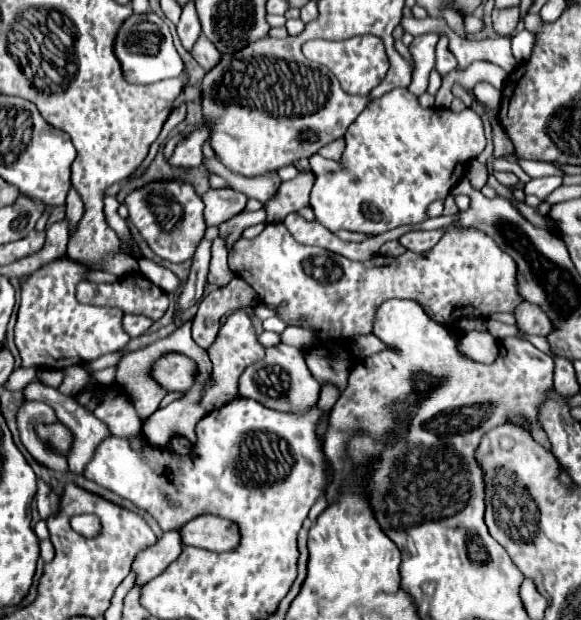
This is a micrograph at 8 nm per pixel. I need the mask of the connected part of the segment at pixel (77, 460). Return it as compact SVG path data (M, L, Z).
M35 378L33 382L29 382L29 384L25 386L23 396L25 396L27 400L41 400L41 402L47 402L49 406L53 406L55 412L57 412L57 418L59 418L63 424L67 424L69 430L75 434L75 442L73 442L73 448L71 448L71 452L69 452L69 470L71 470L73 474L81 474L83 468L85 468L85 464L87 464L89 458L93 456L97 444L99 444L103 438L109 436L107 426L105 426L103 422L99 422L99 420L97 420L91 412L87 412L83 406L79 406L77 402L73 402L75 398L61 394L57 388L45 386L39 378Z

